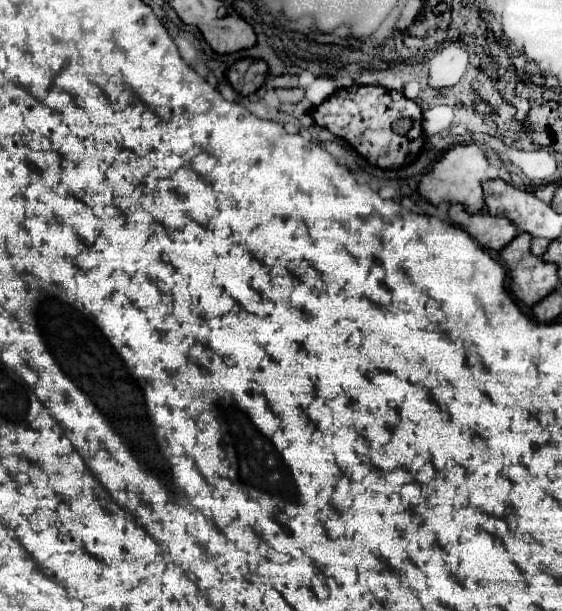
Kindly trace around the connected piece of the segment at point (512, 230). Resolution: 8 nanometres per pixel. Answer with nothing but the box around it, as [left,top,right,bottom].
[450,203,518,251]

